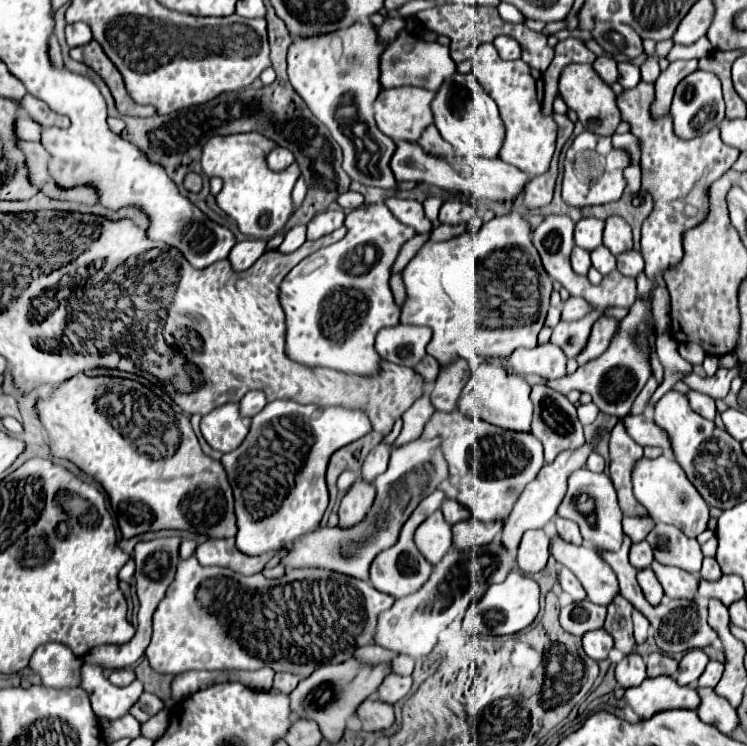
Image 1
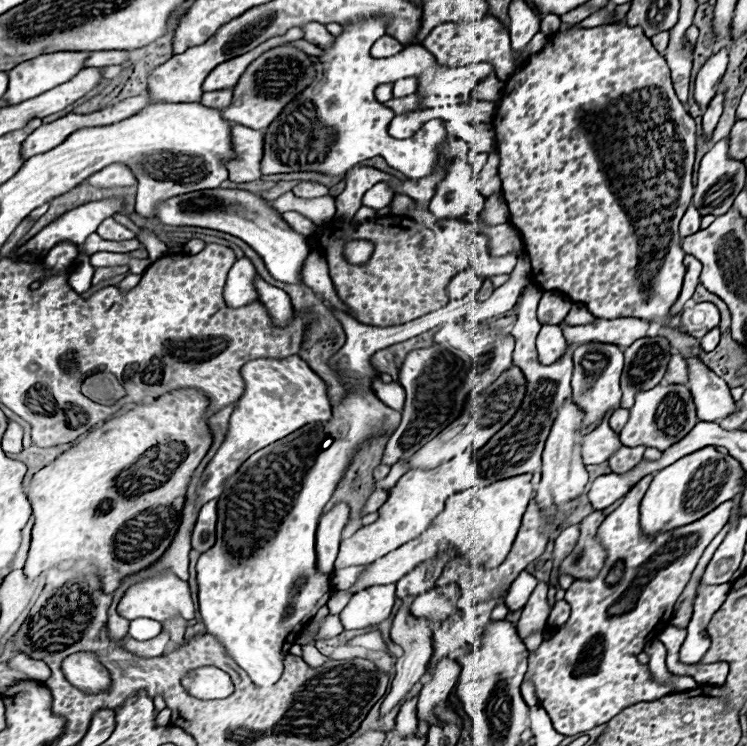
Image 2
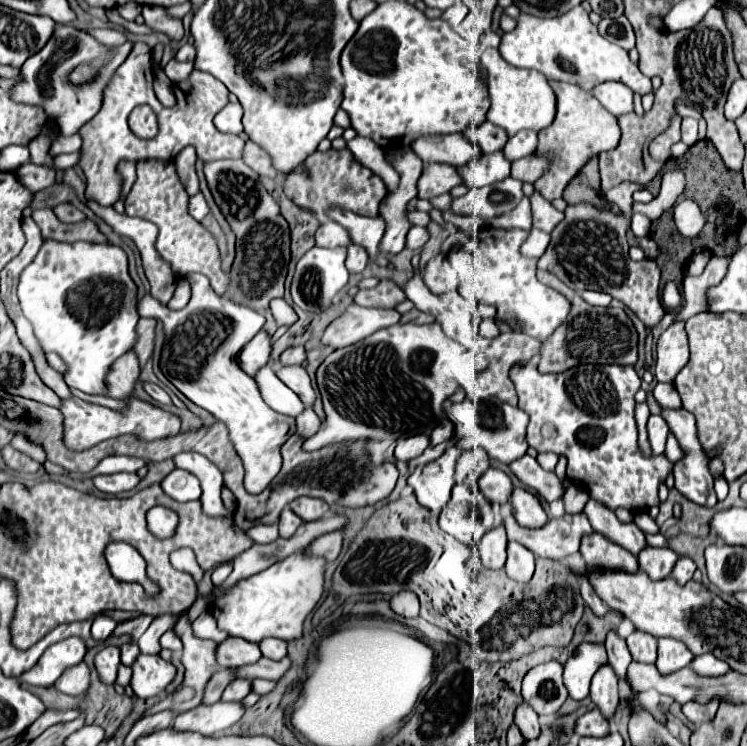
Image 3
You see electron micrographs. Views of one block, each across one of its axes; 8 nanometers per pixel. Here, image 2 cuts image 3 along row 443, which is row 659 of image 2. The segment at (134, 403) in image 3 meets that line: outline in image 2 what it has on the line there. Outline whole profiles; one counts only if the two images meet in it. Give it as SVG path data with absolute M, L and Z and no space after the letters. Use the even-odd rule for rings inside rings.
M76 652L62 662L62 672L70 684L86 694L108 692L112 678L108 668L98 660L94 652Z

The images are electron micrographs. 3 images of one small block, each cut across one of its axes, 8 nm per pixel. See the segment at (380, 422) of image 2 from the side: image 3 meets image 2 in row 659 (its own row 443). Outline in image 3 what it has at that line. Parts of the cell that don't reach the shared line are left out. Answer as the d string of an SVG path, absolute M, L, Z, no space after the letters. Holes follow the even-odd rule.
M204 274L188 276L188 282L192 286L192 298L184 310L174 312L166 304L158 304L148 292L138 300L138 312L148 310L150 318L164 322L166 342L160 358L164 376L188 400L208 410L218 422L228 426L230 442L246 468L246 490L260 494L280 472L280 446L296 432L294 418L274 412L262 400L256 380L238 366L238 352L262 330L266 318L250 306L216 296Z

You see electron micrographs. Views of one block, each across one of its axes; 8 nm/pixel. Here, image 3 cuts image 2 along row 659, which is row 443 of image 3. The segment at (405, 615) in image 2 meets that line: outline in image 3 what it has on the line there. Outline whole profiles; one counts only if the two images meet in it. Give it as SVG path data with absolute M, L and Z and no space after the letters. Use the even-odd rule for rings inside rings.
M410 436L410 438L398 440L394 456L396 456L396 460L408 462L408 460L420 456L428 446L430 446L430 438L428 436Z

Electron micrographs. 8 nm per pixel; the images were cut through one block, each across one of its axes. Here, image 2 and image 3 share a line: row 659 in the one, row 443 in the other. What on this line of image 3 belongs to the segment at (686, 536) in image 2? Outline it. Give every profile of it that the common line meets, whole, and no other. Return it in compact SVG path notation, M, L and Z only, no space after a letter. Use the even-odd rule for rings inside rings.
M514 364L510 370L510 380L518 392L518 406L530 416L528 424L528 444L538 452L556 452L566 454L568 458L568 478L572 482L584 482L590 498L604 500L608 508L652 508L660 506L658 484L665 481L673 472L674 464L665 455L661 462L656 462L656 456L644 458L638 448L638 428L634 418L636 400L634 394L642 386L642 378L634 370L634 366L600 366L600 364L580 364L560 374L544 374L538 370L538 364Z

